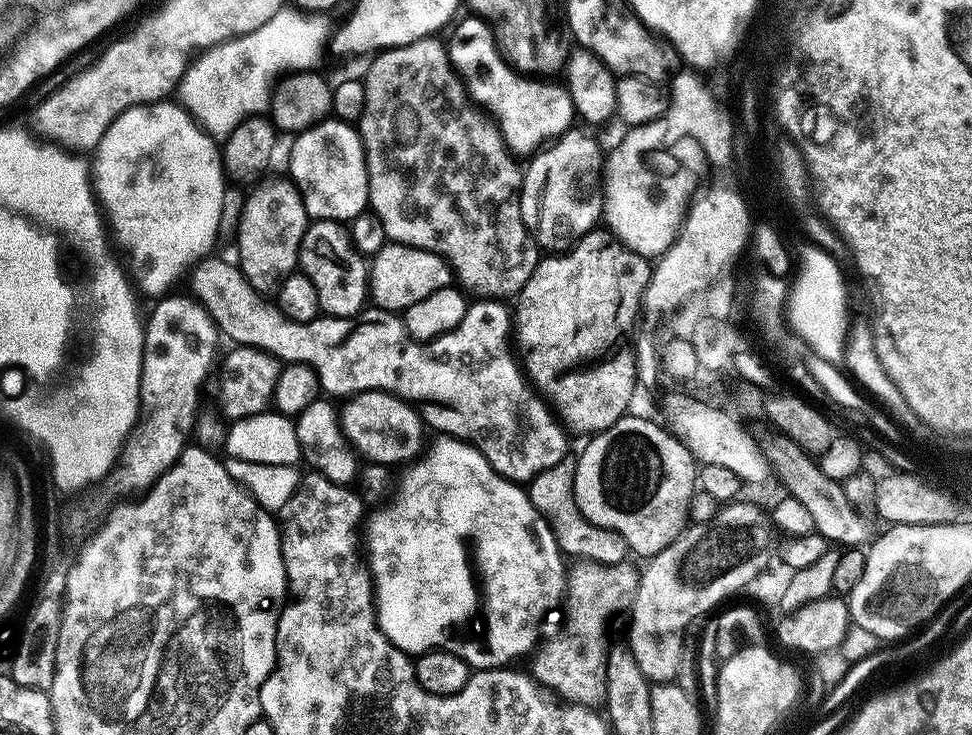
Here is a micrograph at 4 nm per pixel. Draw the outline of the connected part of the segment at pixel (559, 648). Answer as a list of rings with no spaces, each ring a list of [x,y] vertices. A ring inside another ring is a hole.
[[[577,559],[573,564],[576,565],[573,568],[571,565],[566,572],[566,599],[562,604],[564,625],[557,636],[550,637],[545,644],[543,641],[535,649],[530,675],[541,689],[557,692],[561,701],[600,706],[604,704],[608,681],[608,619],[631,605],[641,573],[628,562],[599,564],[594,560]]]

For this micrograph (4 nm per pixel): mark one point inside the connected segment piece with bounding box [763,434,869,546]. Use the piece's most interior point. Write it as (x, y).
(834, 518)

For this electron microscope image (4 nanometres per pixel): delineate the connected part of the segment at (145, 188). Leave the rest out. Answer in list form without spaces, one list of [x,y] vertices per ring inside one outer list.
[[[179,103],[138,104],[114,118],[91,157],[90,181],[106,217],[111,239],[114,244],[116,239],[117,246],[124,251],[122,264],[131,283],[151,298],[171,293],[175,289],[172,287],[183,276],[185,279],[196,263],[215,249],[212,247],[220,236],[220,219],[226,211],[223,204],[226,173],[222,152],[217,141]]]

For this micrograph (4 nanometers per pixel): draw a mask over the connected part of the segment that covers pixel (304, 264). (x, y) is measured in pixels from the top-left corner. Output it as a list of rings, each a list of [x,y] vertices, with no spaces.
[[[312,220],[300,247],[299,271],[318,290],[320,311],[325,316],[356,316],[369,299],[368,270],[365,257],[356,249],[349,229],[335,220]]]

